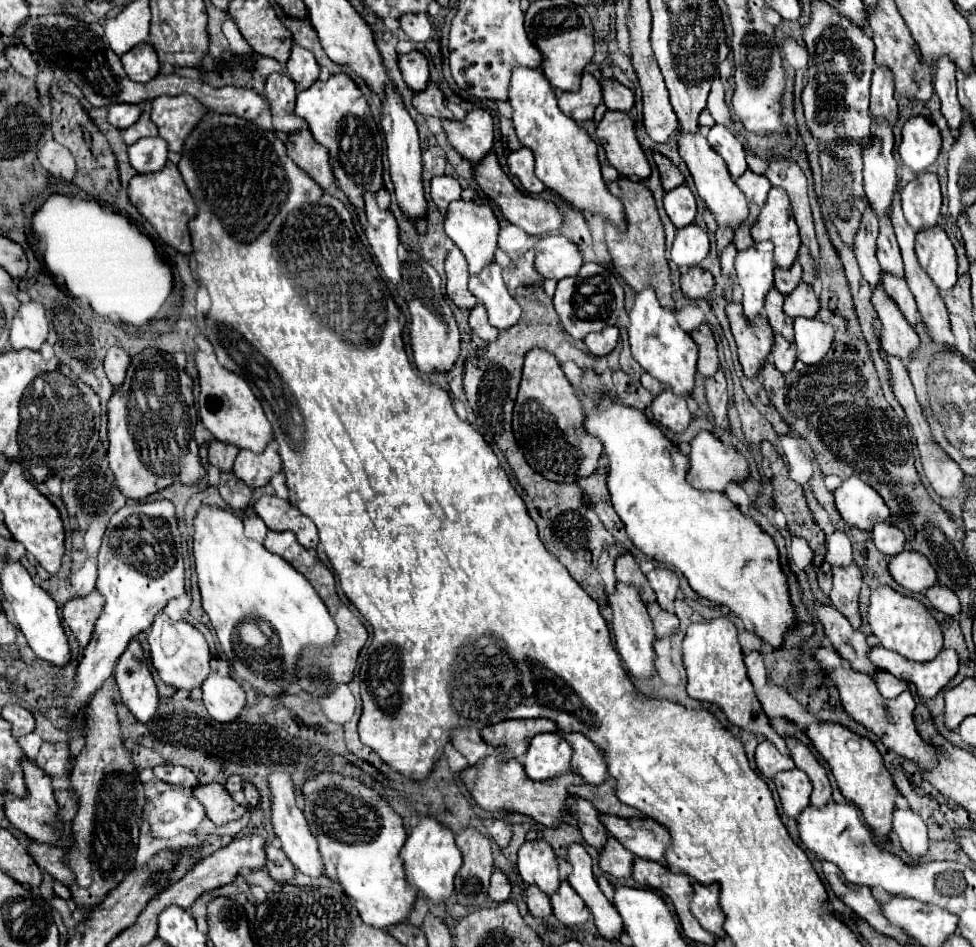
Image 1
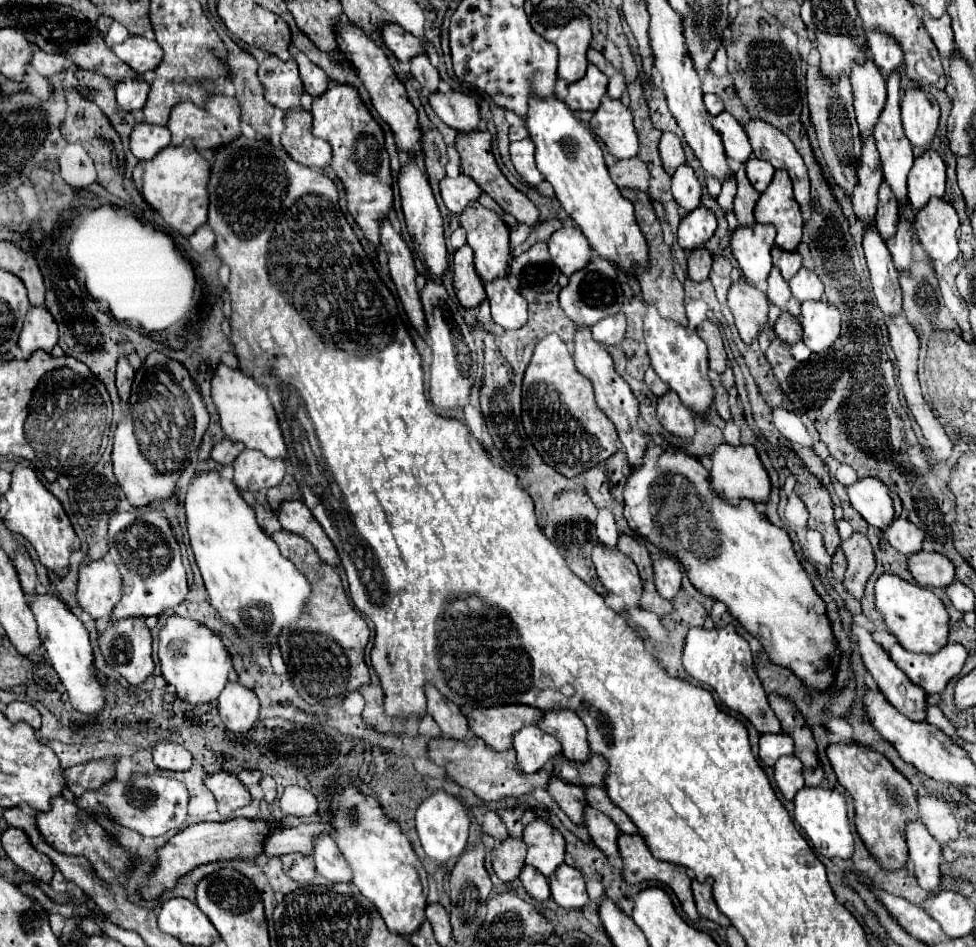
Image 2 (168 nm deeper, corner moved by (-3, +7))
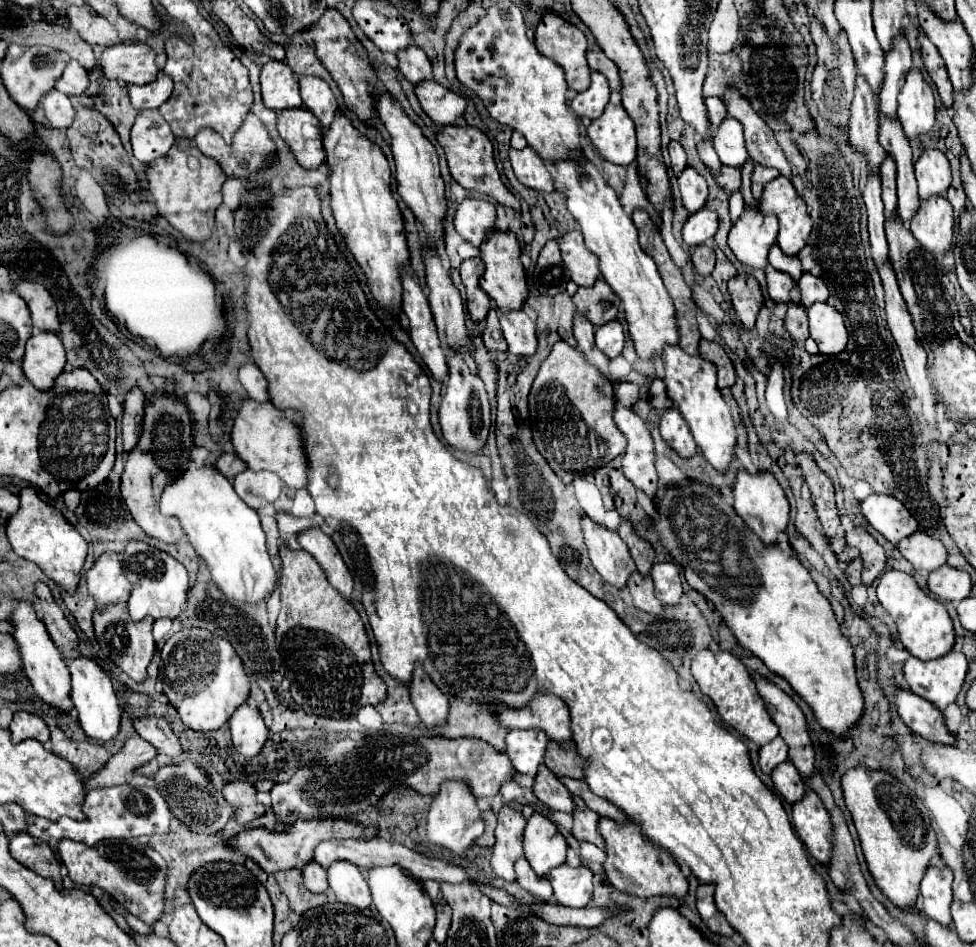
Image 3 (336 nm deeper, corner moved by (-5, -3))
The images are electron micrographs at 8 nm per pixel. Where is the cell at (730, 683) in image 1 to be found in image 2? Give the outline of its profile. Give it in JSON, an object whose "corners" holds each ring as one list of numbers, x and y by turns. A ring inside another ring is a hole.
{"corners":[[733,625,721,629,691,627,687,633,687,643,683,649,683,667,701,685,709,685,717,691,719,699,733,711,741,713,753,723,759,733,781,733,781,725,769,707,767,693,753,669,753,655,749,643,735,631]]}

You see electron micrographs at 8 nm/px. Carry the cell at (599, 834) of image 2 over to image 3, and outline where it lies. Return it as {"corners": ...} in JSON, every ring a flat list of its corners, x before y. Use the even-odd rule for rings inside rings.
{"corners":[[573,797,575,801,575,809,573,809,573,837,577,841,589,841,593,845,597,845,599,849,605,849,605,843,603,843,603,837,599,835,599,829,597,829,597,821,599,821,599,815,595,815,595,811,591,811,579,797]]}

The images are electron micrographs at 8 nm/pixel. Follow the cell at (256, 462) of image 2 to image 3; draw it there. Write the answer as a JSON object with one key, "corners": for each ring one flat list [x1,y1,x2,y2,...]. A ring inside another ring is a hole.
{"corners":[[245,469,233,479,237,495,253,509,259,509,267,503,273,503,281,493,281,479,271,471,251,471]]}

